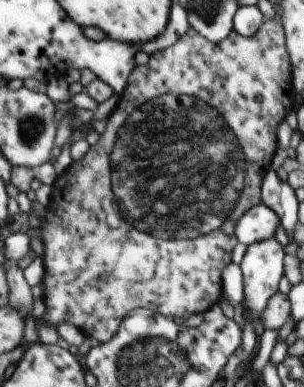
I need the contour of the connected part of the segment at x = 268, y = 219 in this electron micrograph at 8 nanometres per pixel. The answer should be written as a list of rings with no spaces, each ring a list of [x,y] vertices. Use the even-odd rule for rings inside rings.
[[[259,203],[253,205],[251,209],[247,209],[247,212],[235,221],[235,239],[240,244],[249,246],[251,243],[274,237],[277,225],[280,225],[277,215]]]

